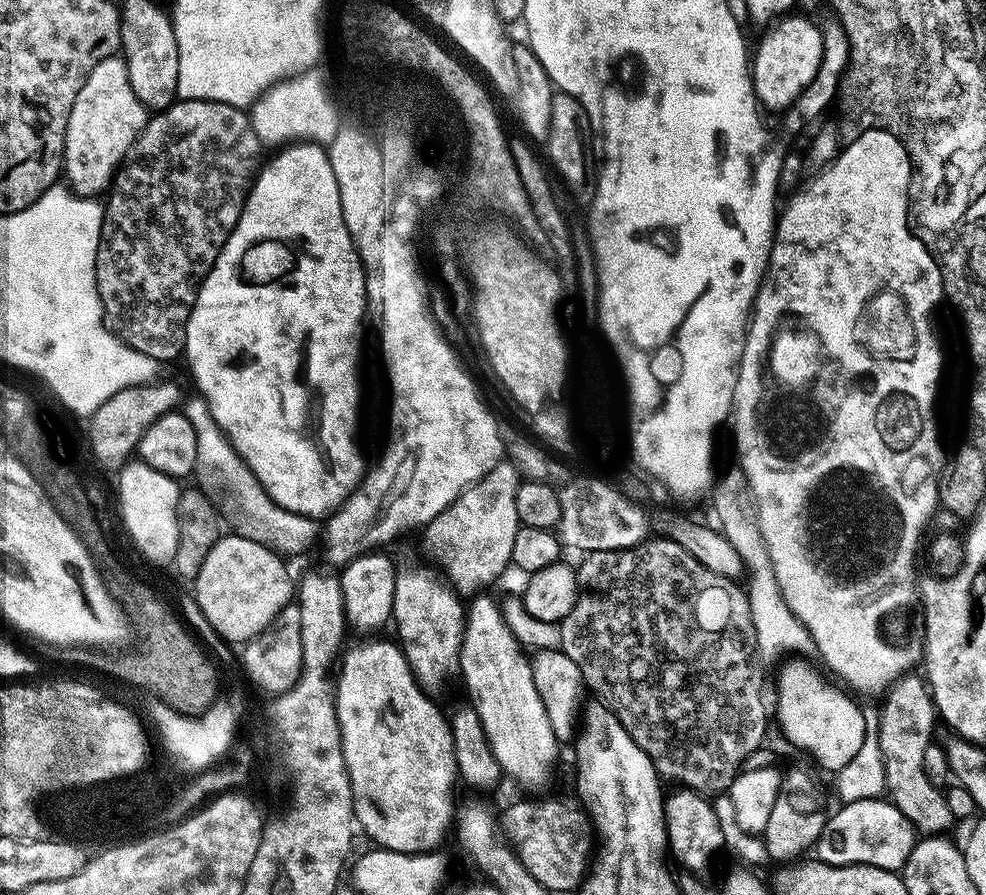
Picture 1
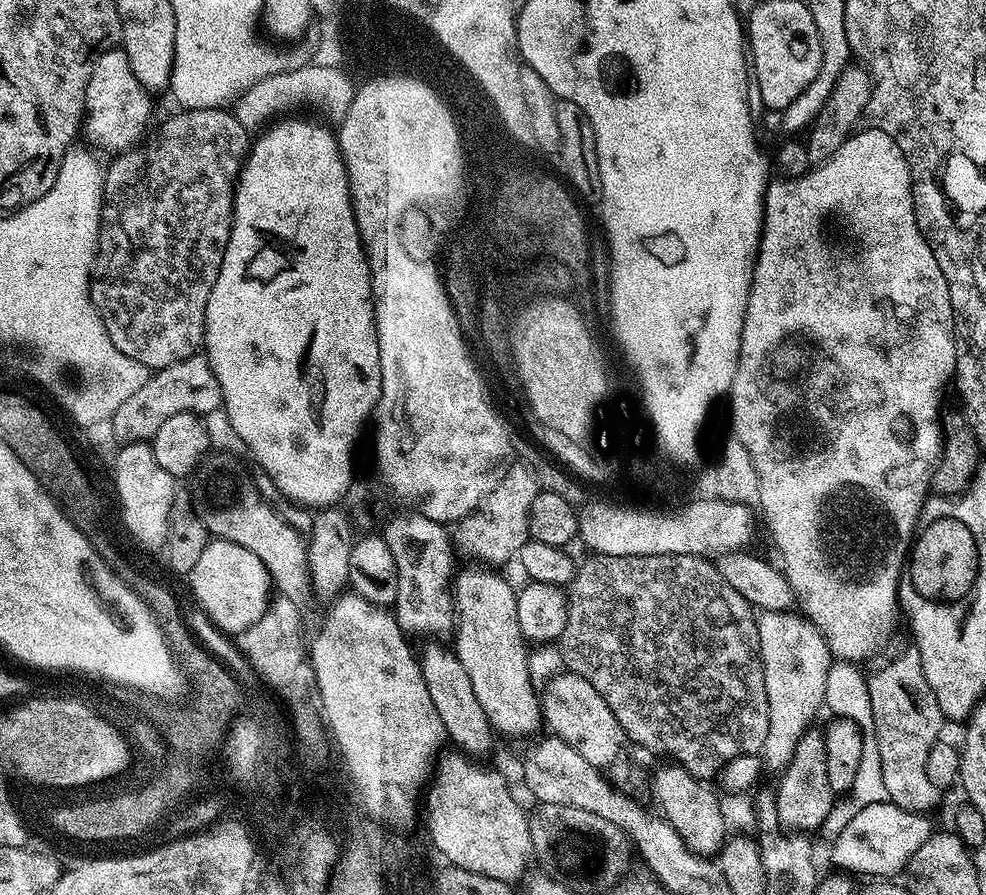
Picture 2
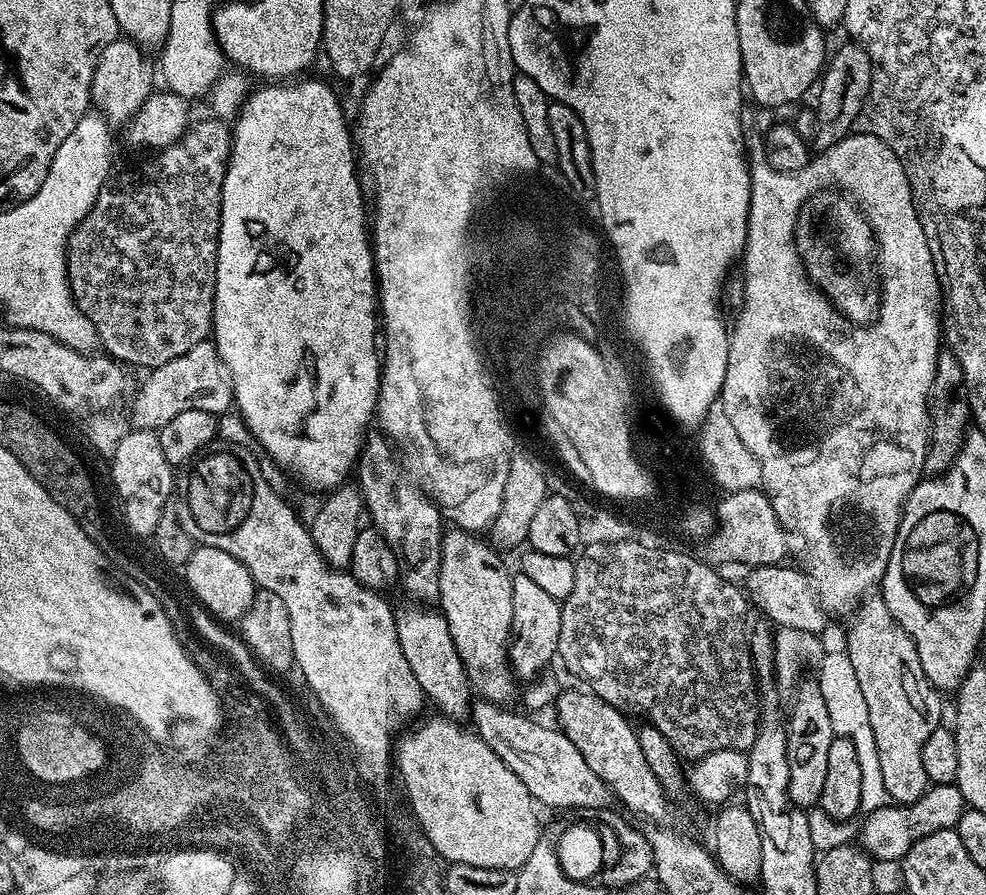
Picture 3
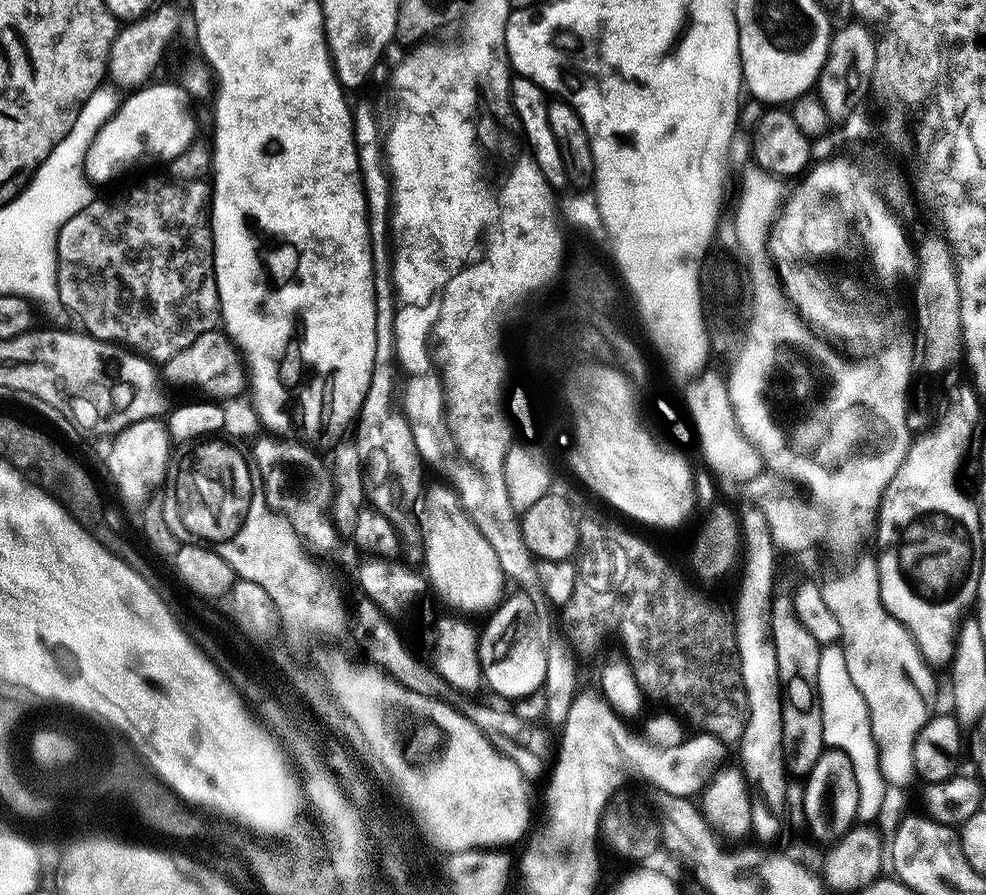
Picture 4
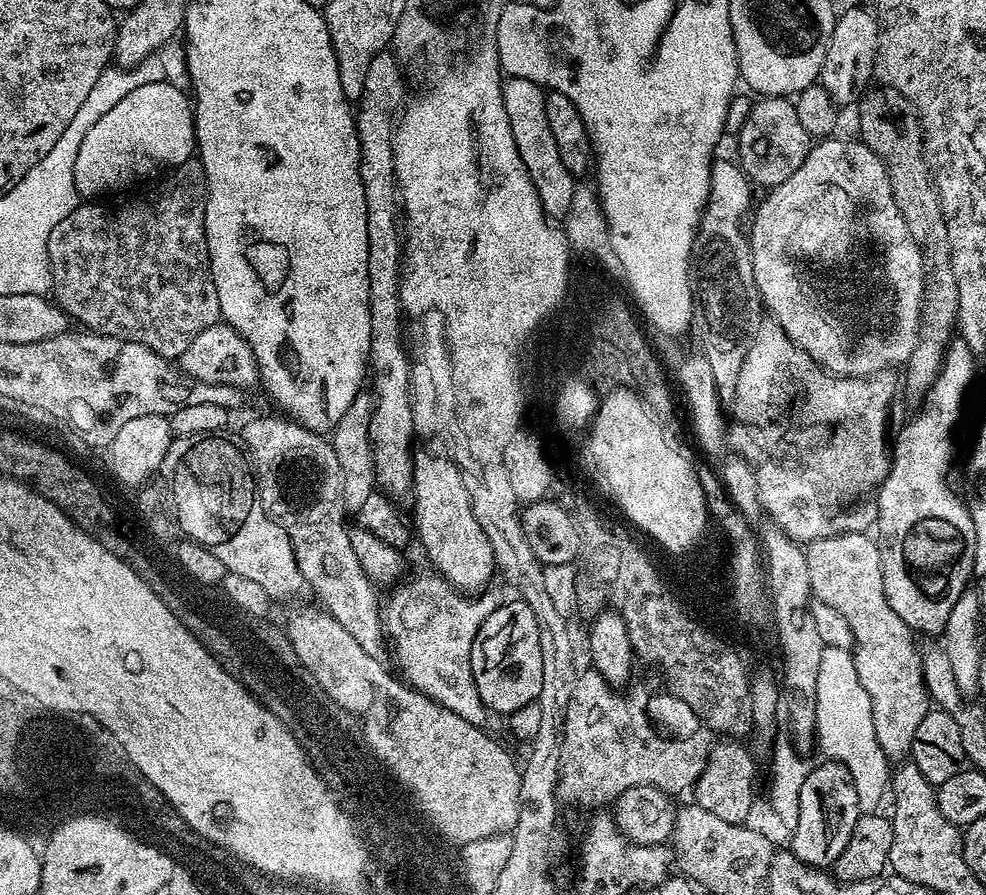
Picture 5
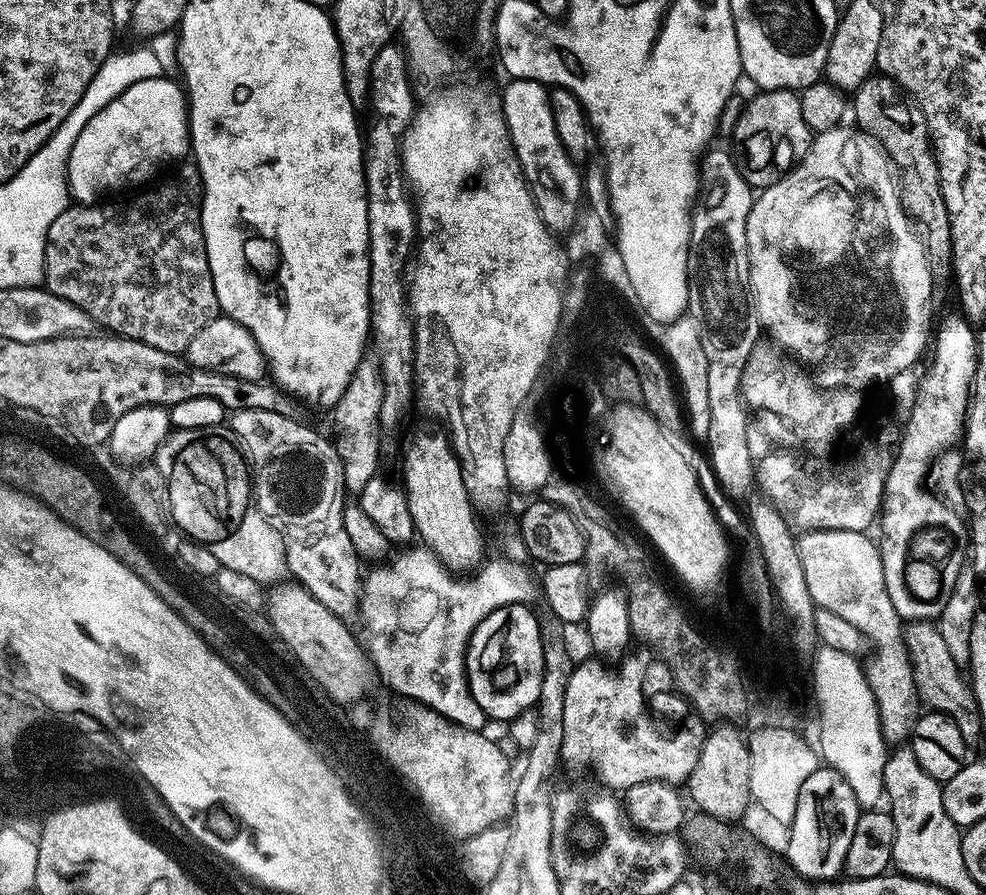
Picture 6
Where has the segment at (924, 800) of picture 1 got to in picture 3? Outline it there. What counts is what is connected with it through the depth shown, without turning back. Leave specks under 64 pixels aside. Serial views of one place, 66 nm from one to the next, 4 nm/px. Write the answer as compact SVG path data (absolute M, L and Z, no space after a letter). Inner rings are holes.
M872 594L860 601L858 607L851 613L852 625L848 628L848 645L846 651L850 663L854 666L855 677L858 678L859 689L866 698L867 713L870 727L874 732L875 745L878 748L878 763L882 770L883 781L889 798L897 805L913 804L922 798L930 787L926 778L926 770L922 770L922 746L926 746L926 738L941 727L940 699L941 693L933 688L920 665L918 650L902 630L902 626L890 614L883 595Z

